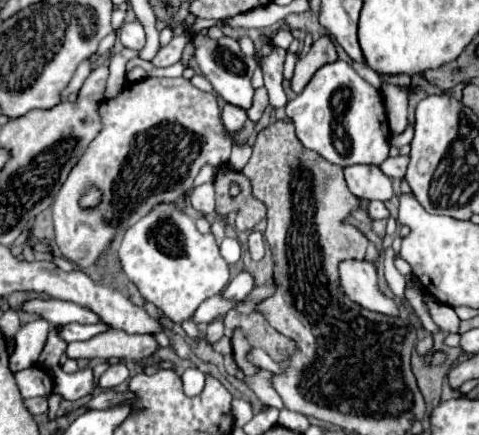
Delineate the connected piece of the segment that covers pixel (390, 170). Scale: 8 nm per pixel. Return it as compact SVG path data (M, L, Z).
M396 156L396 158L386 158L378 168L390 176L390 178L404 178L404 172L406 172L406 162L408 162L408 156Z

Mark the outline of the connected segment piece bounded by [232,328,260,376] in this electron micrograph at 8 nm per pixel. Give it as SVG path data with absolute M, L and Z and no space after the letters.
M236 328L234 334L232 334L232 352L234 352L236 364L242 368L242 372L244 372L246 376L254 376L254 374L260 370L258 366L254 366L254 364L248 360L250 350L252 350L252 346L248 344L244 332L242 332L240 328Z

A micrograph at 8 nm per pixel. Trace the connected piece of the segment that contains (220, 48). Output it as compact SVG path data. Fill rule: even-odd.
M200 32L200 34L194 36L192 42L196 44L194 58L198 62L198 68L212 82L216 94L228 104L234 104L242 110L250 110L252 100L254 100L254 88L250 84L250 78L252 78L252 72L256 68L256 60L244 56L240 52L238 42L234 38L228 38L228 36L220 38L220 40L212 40L212 38L208 38L206 32Z

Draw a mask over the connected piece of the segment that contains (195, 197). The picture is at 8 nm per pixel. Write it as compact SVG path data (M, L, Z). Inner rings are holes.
M202 184L202 186L194 188L190 198L192 198L194 210L202 212L204 216L214 212L214 184Z

